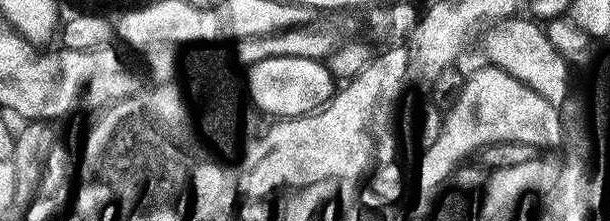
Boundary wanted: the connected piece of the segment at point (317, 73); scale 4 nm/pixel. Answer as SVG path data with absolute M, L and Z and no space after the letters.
M284 56L283 58L267 58L263 62L255 62L255 66L247 69L249 76L249 96L265 112L274 112L277 118L288 118L290 116L308 116L325 107L335 96L333 90L333 76L329 73L328 63L312 60L311 58L295 58Z

